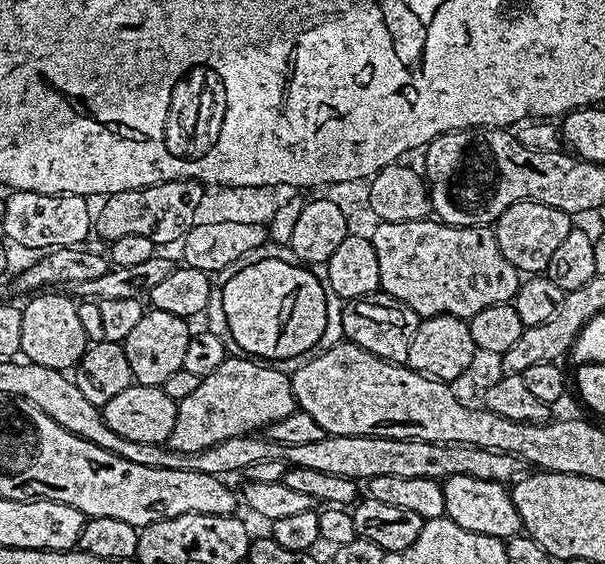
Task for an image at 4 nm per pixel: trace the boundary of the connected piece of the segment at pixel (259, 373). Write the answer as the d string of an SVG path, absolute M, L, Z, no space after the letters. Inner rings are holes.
M242 355L237 356L227 356L226 361L220 363L220 367L216 367L216 371L212 371L212 375L201 378L199 387L192 392L192 395L177 402L174 410L172 435L168 439L168 447L172 451L181 453L204 451L204 447L212 447L224 439L265 430L267 425L276 423L280 419L284 419L284 415L294 412L296 408L294 389L290 385L290 377L278 370L281 368L270 363L259 363L257 360L247 359Z

